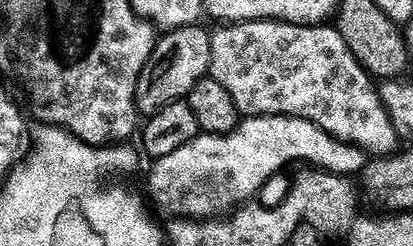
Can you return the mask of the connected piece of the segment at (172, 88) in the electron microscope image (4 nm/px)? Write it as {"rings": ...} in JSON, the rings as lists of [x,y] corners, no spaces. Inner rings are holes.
{"rings":[[[196,23],[186,25],[180,29],[164,32],[155,42],[153,55],[149,57],[149,63],[141,71],[141,79],[137,83],[135,92],[135,106],[139,108],[140,114],[154,115],[161,112],[166,105],[174,101],[182,101],[197,87],[201,78],[208,76],[211,72],[211,33],[202,29],[202,24]]]}

